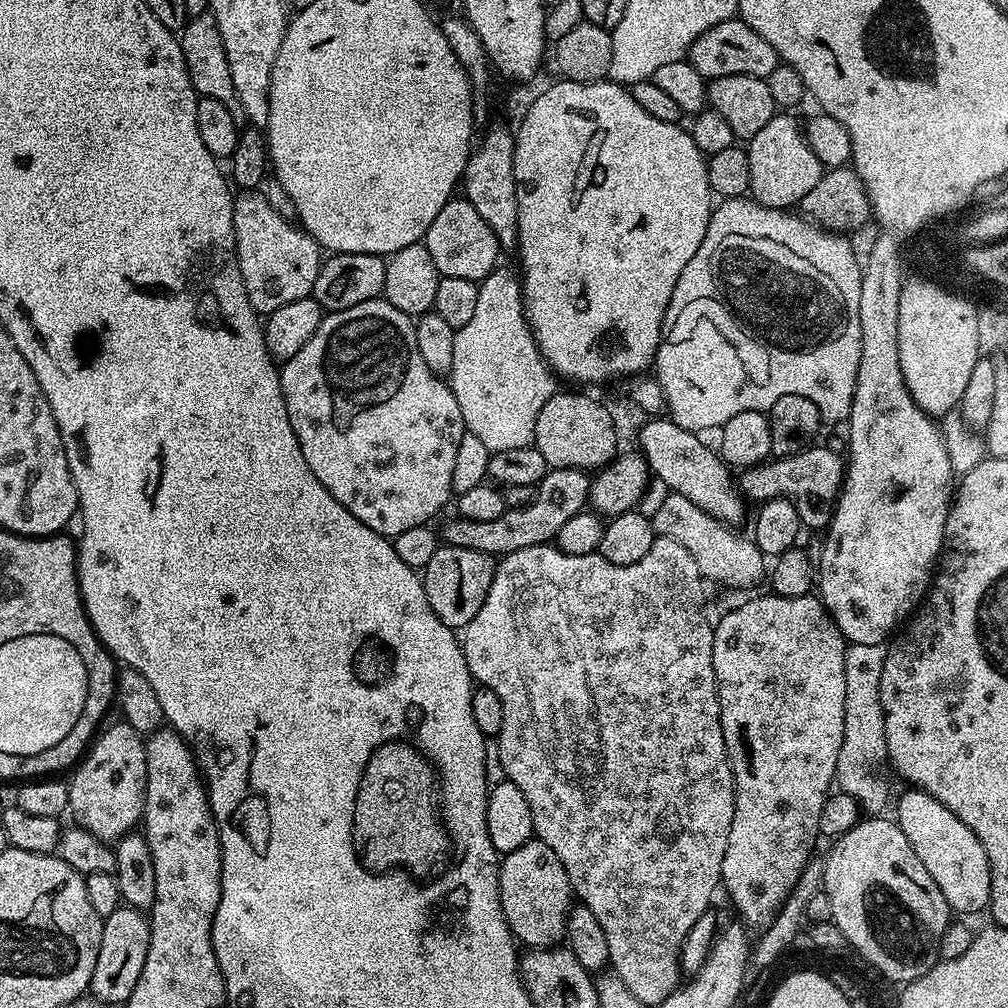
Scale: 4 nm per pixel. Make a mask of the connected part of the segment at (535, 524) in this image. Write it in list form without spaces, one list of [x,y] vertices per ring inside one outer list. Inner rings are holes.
[[[554,468],[535,485],[532,500],[521,508],[508,508],[494,522],[474,522],[463,518],[448,520],[442,528],[445,545],[466,550],[478,550],[482,554],[499,558],[509,556],[514,550],[526,550],[526,546],[552,544],[556,535],[574,518],[574,514],[585,511],[589,503],[590,476],[579,468]]]

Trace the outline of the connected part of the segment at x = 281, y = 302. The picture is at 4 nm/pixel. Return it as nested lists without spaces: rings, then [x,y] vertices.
[[[248,190],[237,195],[232,209],[238,266],[242,270],[242,282],[246,286],[250,306],[254,306],[256,313],[267,314],[286,306],[286,302],[298,302],[302,298],[311,296],[322,263],[322,249],[316,243],[316,239],[297,227],[289,217],[277,214],[268,199],[259,191]]]

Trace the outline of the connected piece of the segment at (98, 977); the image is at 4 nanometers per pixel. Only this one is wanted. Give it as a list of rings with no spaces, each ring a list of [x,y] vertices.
[[[122,906],[114,914],[103,917],[102,942],[98,946],[98,962],[94,962],[94,974],[90,992],[105,1006],[112,1004],[127,1005],[134,986],[138,986],[138,974],[146,966],[146,950],[150,950],[149,917],[141,909]]]

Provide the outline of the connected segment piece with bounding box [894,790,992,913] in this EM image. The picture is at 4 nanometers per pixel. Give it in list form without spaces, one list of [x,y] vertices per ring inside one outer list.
[[[908,790],[908,793],[896,804],[894,819],[900,825],[902,834],[906,834],[914,854],[918,854],[922,866],[930,870],[930,878],[938,882],[938,890],[946,898],[949,909],[956,912],[976,912],[979,908],[987,909],[992,898],[990,866],[982,842],[938,798],[919,790]]]

